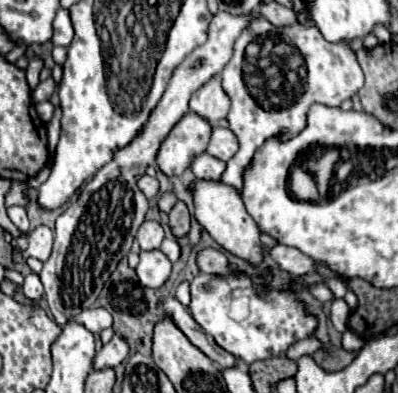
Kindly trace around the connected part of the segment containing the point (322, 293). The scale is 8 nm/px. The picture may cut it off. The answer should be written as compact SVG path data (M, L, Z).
M317 283L317 285L311 285L311 293L313 293L313 297L315 299L319 299L319 301L331 301L333 299L333 293L329 291L329 287L325 285L325 283Z

